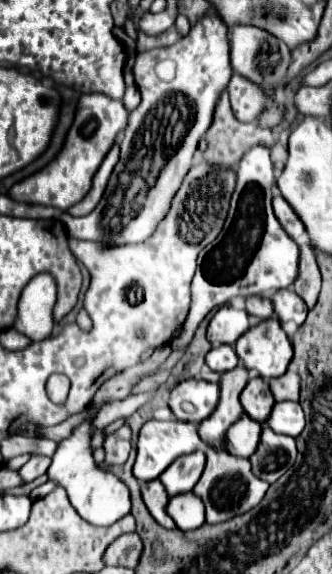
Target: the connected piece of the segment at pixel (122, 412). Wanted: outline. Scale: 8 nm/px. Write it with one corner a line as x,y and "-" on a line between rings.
131,395
129,399
123,401
113,401
101,407
101,411
97,413
97,417
93,419
93,433
99,429
105,429
107,425
111,425
117,419
129,417
131,413
135,413
141,405
145,403
145,395

